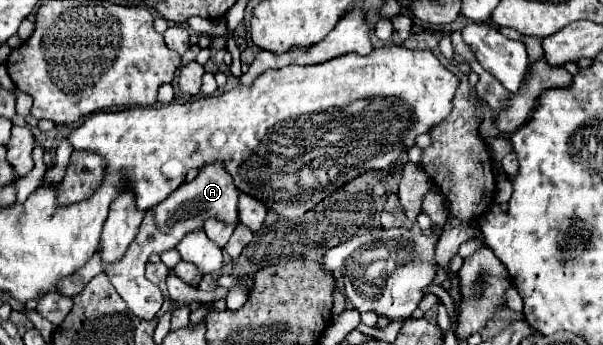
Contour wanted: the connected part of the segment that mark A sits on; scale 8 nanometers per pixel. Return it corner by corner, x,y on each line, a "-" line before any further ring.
209,164
209,166
201,168
199,176
193,182
181,184
161,204
157,204
157,206
153,206
145,212
145,218
139,226
139,232
137,232
135,240
129,244
129,248
127,248
127,252
123,254
121,260
117,260
113,264
105,264
99,256
99,250
97,250
89,258
85,268
81,268
81,272
75,272
79,278
69,278
67,276
67,278
61,278
57,282
57,292
71,298
71,296
79,294
93,276
103,272
111,278
113,286
117,288
117,292
121,294
121,298
127,302
129,310
135,316
139,316
141,320
153,320
157,316
157,312
161,310
163,294
153,282
149,282
145,278
145,264
147,264
149,256
151,254
163,254
163,252
175,248
185,234
189,234
193,230
201,230
203,222
209,216
221,218
225,222
235,222
237,220
237,198
239,198
237,188
235,188
231,176
225,172
223,164

